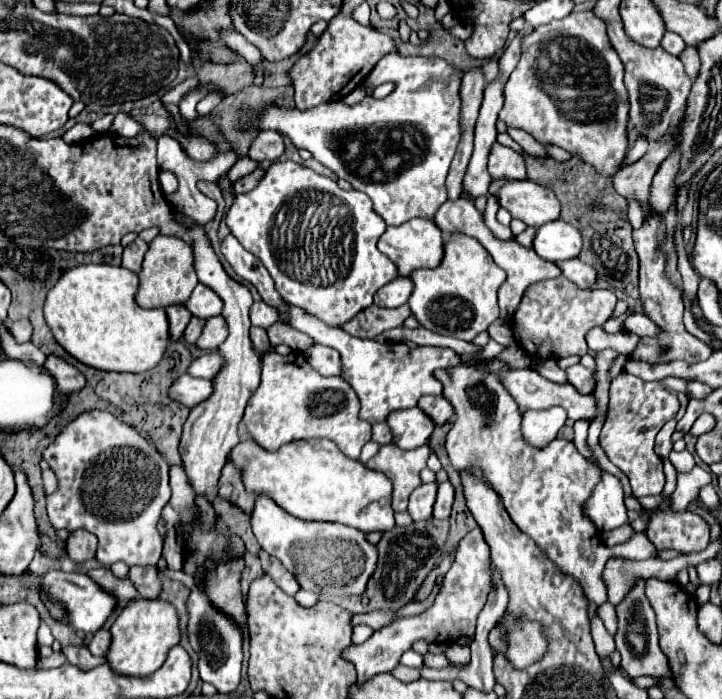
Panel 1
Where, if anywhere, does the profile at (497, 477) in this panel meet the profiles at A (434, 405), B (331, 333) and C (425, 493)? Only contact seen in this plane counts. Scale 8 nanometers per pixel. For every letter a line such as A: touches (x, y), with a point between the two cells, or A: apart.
A: touches (450, 403)
B: touches (439, 380)
C: apart

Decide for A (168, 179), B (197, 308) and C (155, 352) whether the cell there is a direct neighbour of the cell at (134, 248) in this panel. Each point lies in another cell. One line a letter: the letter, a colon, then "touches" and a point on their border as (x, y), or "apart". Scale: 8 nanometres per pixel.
A: apart
B: apart
C: touches (129, 268)

